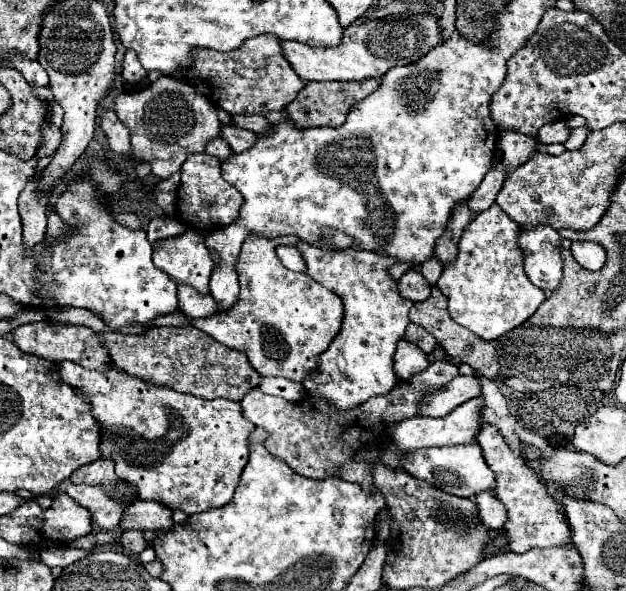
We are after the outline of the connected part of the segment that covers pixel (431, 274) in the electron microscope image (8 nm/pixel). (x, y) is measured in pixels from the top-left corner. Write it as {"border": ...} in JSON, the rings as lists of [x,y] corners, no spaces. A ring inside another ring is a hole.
{"border":[[[432,257],[432,261],[428,261],[424,267],[420,267],[420,271],[422,271],[422,275],[430,281],[430,285],[436,285],[438,277],[442,275],[442,265],[436,263],[434,257]]]}

